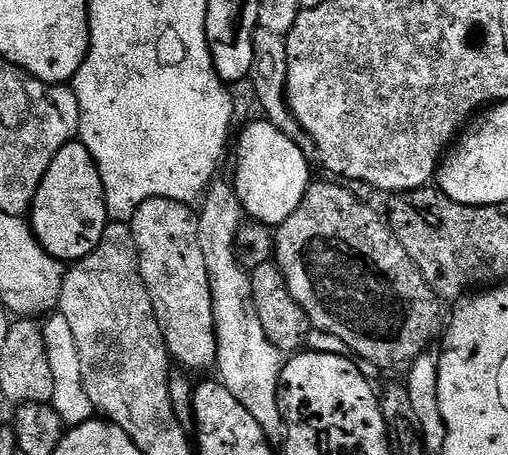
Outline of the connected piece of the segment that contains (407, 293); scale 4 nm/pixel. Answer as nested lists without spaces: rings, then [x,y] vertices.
[[[316,180],[309,186],[297,211],[274,230],[273,260],[285,275],[289,295],[297,299],[314,328],[337,335],[359,361],[373,363],[380,371],[407,371],[420,355],[432,348],[434,341],[436,344],[445,325],[444,306],[428,287],[417,263],[409,259],[409,251],[401,247],[390,224],[380,214],[379,218],[357,194],[350,193],[346,184],[326,180]]]

